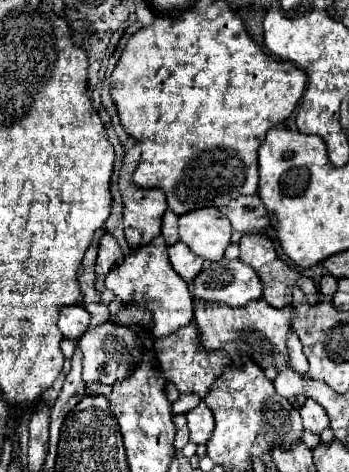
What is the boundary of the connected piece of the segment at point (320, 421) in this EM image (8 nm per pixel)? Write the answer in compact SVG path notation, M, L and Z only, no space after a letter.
M308 398L304 402L304 406L300 408L300 416L302 416L304 428L314 432L314 434L320 434L324 428L328 428L328 416L326 416L324 408L316 400Z

